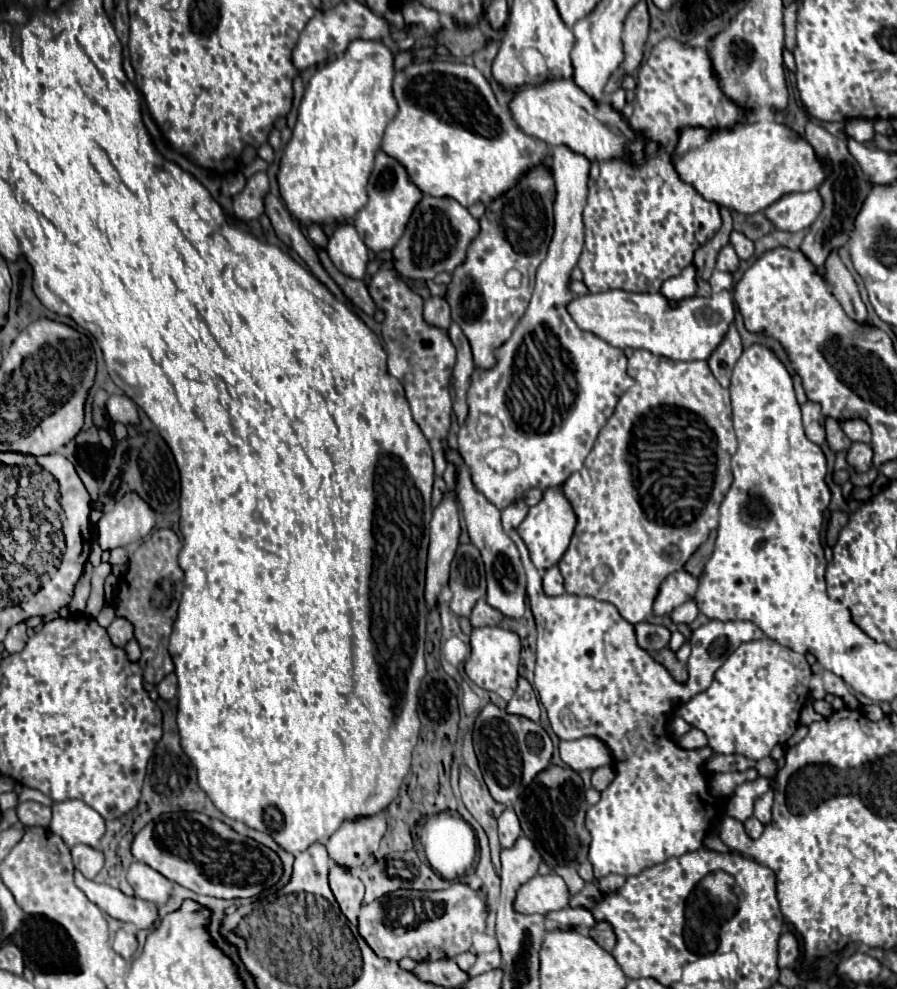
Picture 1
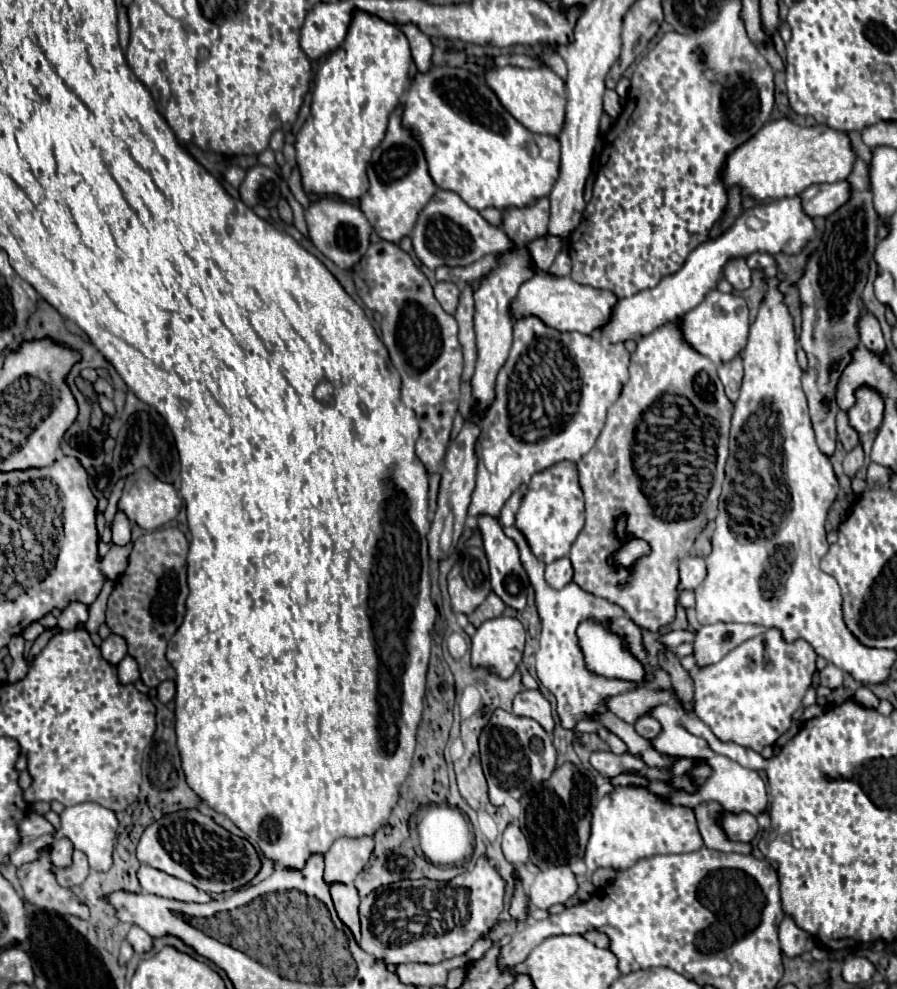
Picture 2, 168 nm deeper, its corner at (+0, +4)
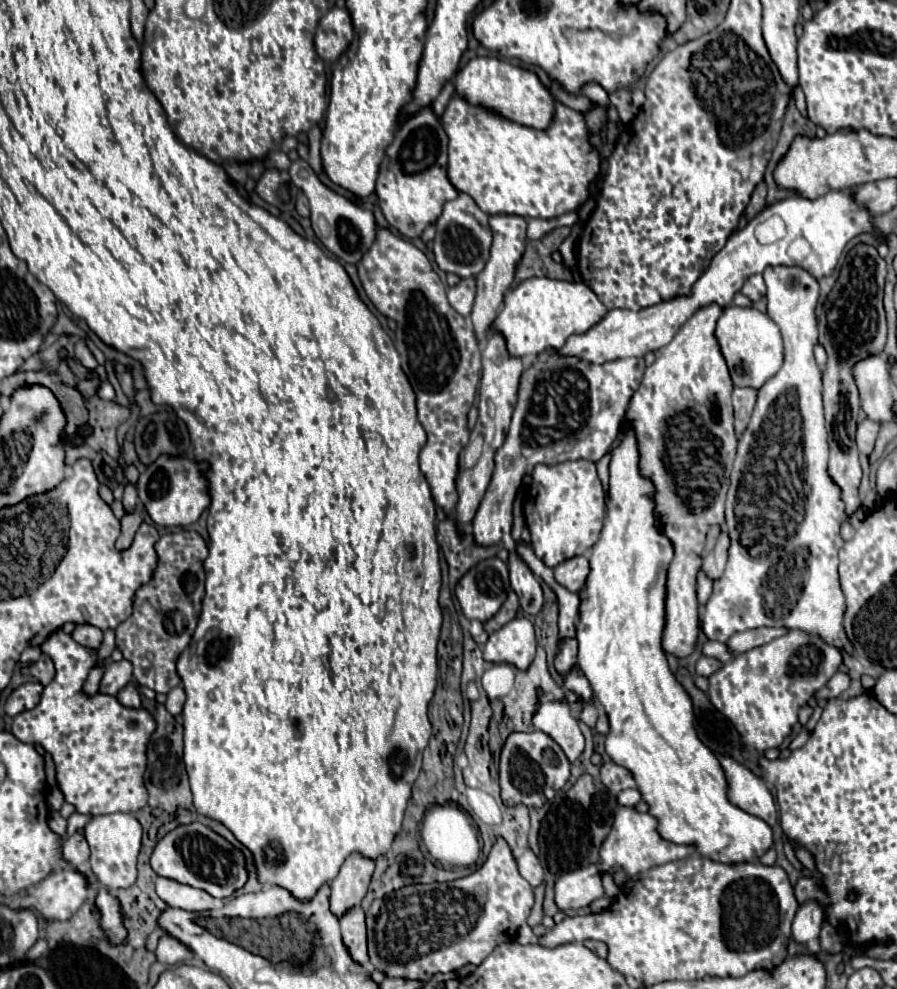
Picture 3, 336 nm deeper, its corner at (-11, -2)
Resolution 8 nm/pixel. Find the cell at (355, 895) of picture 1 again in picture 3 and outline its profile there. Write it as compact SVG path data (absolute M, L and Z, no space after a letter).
M357 906L351 908L341 920L341 938L343 944L347 946L351 958L361 964L367 966L369 964L369 956L367 956L367 932L365 932L365 912Z

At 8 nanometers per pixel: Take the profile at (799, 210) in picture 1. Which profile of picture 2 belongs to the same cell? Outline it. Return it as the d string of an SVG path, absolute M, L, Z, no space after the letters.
M834 182L834 184L816 184L810 186L808 190L802 190L800 194L804 214L810 218L818 216L828 216L836 208L840 208L848 196L850 196L850 186L848 182Z

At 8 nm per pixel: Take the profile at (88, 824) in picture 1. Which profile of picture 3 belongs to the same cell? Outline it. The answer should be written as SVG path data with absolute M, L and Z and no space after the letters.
M109 814L109 816L93 816L91 822L85 826L85 838L91 846L91 860L89 866L93 874L111 890L129 888L137 880L137 856L141 848L143 828L133 814Z

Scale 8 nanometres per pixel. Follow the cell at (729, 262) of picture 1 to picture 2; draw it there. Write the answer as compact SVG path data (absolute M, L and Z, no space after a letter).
M732 258L732 262L728 262L728 266L724 268L724 278L736 290L748 288L750 286L750 268L746 266L744 258Z

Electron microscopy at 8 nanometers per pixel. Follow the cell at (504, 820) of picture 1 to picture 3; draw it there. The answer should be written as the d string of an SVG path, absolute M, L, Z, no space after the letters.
M531 848L525 850L525 852L517 858L517 864L519 864L521 876L523 876L533 888L537 888L537 886L543 882L543 868L541 868L541 864L539 864L539 860L537 860L537 856L533 854Z

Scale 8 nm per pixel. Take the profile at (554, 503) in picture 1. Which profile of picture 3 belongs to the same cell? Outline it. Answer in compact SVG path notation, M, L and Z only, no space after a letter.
M569 460L555 466L537 464L523 512L531 532L531 548L545 566L553 568L573 556L587 556L599 540L605 518L605 490L597 476L595 462Z

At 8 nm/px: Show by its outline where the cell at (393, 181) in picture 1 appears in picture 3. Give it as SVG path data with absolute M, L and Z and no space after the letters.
M425 108L403 122L385 152L375 194L387 222L405 238L421 236L421 232L441 216L443 204L459 194L447 178L447 144L449 138L441 122L431 108Z

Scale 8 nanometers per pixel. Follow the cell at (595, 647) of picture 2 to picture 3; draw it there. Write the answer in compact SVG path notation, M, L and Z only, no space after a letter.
M623 422L621 440L611 450L609 488L607 488L607 518L601 538L591 550L591 572L583 590L579 592L581 606L577 616L577 666L589 680L595 700L603 706L609 718L609 732L605 738L605 752L609 758L627 768L641 792L649 814L657 820L657 830L663 840L673 844L693 846L703 858L741 864L759 860L773 844L769 824L745 810L737 808L727 798L727 778L717 756L697 738L693 726L693 704L683 686L675 680L667 666L661 648L665 628L665 582L667 568L673 558L673 544L663 536L655 516L655 486L639 472L639 450L631 424Z

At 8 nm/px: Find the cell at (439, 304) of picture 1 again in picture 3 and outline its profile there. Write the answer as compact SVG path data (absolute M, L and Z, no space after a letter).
M463 278L459 284L455 284L453 288L449 288L447 292L449 296L449 304L461 314L461 316L469 316L473 302L475 302L475 278Z

